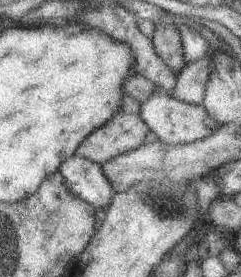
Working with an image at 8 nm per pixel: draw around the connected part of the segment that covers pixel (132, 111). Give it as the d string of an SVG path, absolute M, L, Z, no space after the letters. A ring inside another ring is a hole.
M125 94L119 110L103 126L91 132L74 155L101 165L111 158L143 145L148 127L141 120L140 103Z

